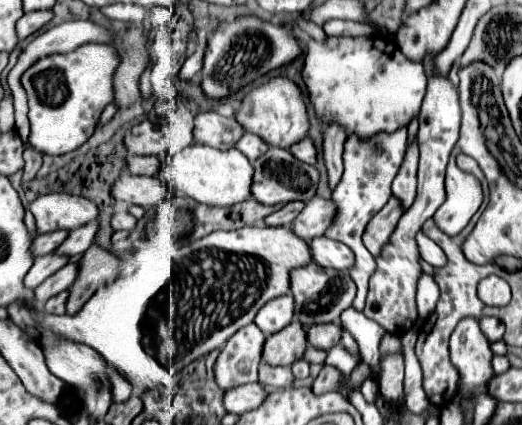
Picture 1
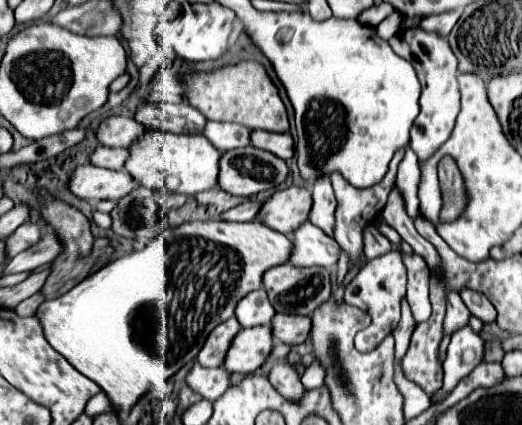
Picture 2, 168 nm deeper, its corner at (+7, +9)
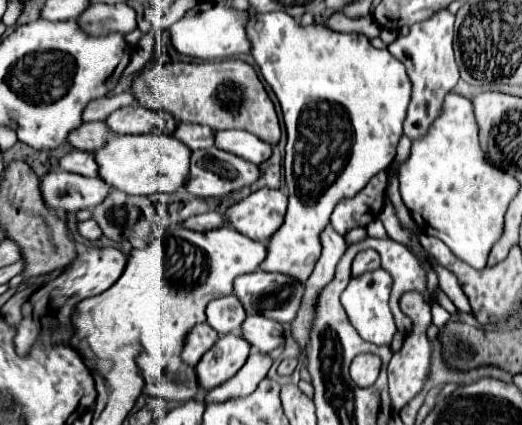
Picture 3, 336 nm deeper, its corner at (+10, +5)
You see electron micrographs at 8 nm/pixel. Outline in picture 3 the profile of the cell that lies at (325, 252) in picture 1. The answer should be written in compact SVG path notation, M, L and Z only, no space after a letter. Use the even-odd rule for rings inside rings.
M284 12L254 14L248 24L252 56L260 66L264 80L274 90L288 134L284 156L284 178L288 186L288 210L284 224L268 242L268 258L260 264L264 272L280 272L306 282L320 258L320 234L330 222L330 214L340 198L356 196L372 176L390 168L396 146L402 136L406 108L410 104L412 84L406 68L386 48L378 50L364 34L334 32L326 26L300 26Z

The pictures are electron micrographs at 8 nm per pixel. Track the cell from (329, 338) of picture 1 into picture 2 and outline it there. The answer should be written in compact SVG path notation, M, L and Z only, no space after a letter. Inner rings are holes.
M275 314L273 318L273 336L291 346L301 344L311 334L311 318L309 316L291 316L291 314Z

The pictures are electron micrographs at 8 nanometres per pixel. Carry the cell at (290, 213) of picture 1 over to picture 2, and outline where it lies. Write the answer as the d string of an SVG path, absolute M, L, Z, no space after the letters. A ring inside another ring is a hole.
M247 200L247 202L243 202L243 204L239 204L239 206L231 208L231 210L227 210L223 214L223 218L225 220L235 220L235 222L251 222L251 220L257 218L257 214L259 214L259 202Z

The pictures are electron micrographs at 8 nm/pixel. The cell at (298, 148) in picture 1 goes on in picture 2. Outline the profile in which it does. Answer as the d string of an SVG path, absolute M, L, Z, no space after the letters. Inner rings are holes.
M255 130L251 132L251 144L255 148L261 148L261 150L269 150L273 154L277 154L279 158L293 158L295 154L295 142L293 142L293 136L289 132L265 132L265 130Z

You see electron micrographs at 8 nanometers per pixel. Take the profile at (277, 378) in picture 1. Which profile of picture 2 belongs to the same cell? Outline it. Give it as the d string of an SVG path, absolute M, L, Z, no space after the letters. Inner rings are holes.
M275 364L269 372L269 382L277 388L279 394L291 400L299 400L303 396L303 384L299 380L297 370L291 364Z

